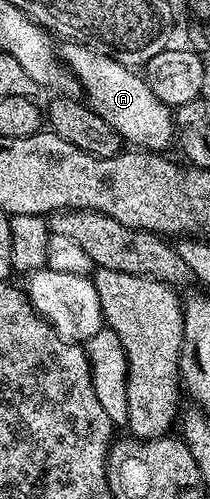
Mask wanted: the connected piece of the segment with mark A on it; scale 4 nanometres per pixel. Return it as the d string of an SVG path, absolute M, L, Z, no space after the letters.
M68 42L65 48L59 49L58 55L73 77L80 79L87 101L96 109L106 122L110 122L112 129L120 135L121 141L130 143L140 150L147 150L157 154L163 153L164 148L173 146L177 139L177 124L174 112L169 105L164 104L150 90L147 79L140 76L139 71L129 65L118 62L113 56L106 56L103 52L83 43Z

